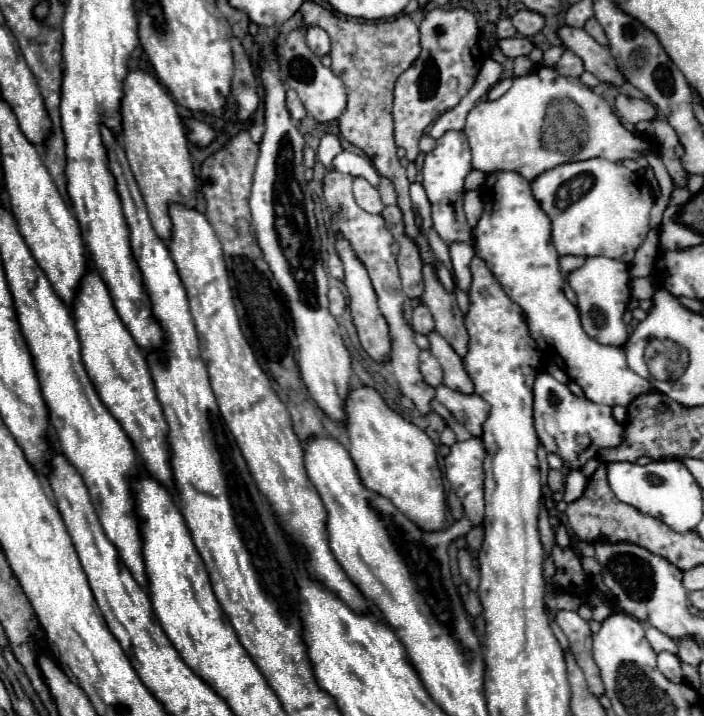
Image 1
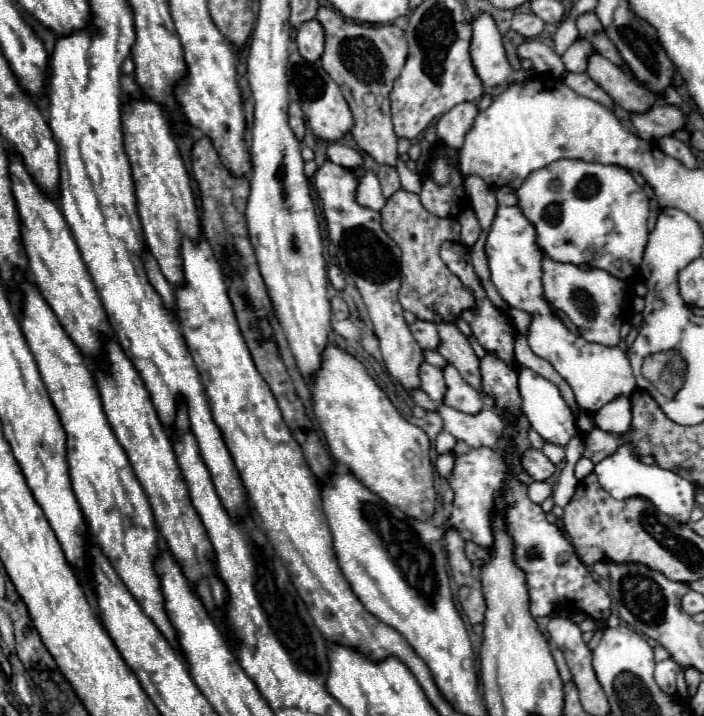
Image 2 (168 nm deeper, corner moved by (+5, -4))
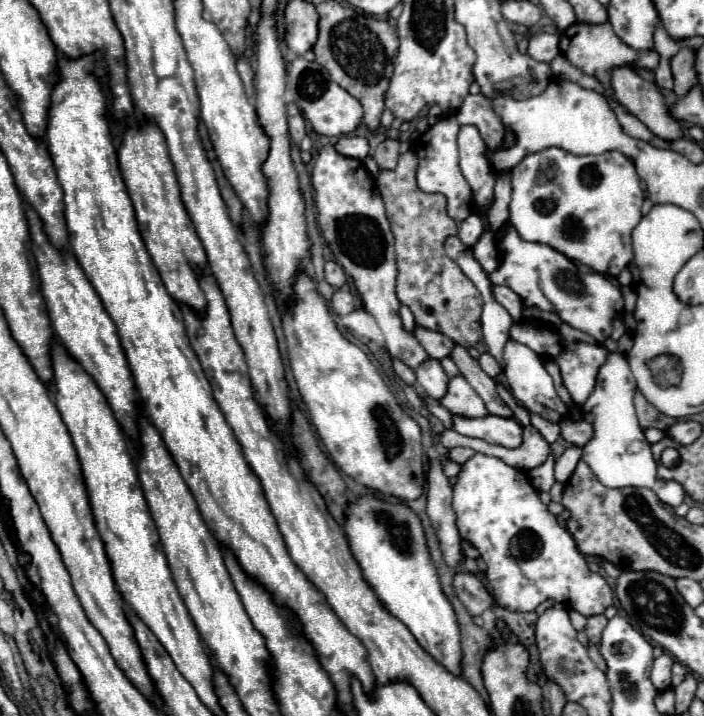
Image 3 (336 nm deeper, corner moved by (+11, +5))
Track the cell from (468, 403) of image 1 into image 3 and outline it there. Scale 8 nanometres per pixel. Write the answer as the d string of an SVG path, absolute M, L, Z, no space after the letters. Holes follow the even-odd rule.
M451 414L453 430L469 436L469 438L481 438L489 444L499 444L505 448L513 448L521 444L523 428L513 418L501 418L495 414L487 414L481 418L465 418L459 414Z

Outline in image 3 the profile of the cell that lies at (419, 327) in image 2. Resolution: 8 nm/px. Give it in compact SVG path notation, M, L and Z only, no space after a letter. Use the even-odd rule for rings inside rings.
M415 326L413 330L415 338L421 342L421 346L427 350L427 354L435 360L441 360L445 356L451 354L453 350L453 340L447 338L445 334L437 332L437 330L429 330L429 328L423 328L423 326Z

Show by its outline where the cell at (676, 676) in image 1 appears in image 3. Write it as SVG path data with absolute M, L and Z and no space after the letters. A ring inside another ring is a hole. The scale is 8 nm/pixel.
M661 654L653 660L653 670L651 670L651 682L653 686L663 692L671 688L671 666L673 658L669 654Z

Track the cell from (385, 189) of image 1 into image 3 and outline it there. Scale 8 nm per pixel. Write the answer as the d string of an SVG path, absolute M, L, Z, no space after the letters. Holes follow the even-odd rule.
M383 140L373 154L379 170L393 170L397 166L397 158L399 158L399 142L397 140Z

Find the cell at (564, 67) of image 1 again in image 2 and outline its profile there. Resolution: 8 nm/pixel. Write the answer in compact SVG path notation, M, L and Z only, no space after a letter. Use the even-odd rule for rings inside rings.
M577 39L565 53L563 53L563 63L567 71L573 73L585 73L587 71L587 59L595 53L593 45L587 39Z

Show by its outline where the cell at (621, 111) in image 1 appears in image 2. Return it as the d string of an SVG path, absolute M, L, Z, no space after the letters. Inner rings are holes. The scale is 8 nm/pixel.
M655 105L647 113L631 115L631 121L645 141L659 141L661 137L673 135L675 131L683 129L687 123L687 115L673 105Z

